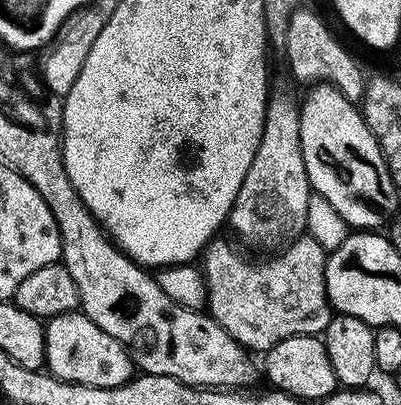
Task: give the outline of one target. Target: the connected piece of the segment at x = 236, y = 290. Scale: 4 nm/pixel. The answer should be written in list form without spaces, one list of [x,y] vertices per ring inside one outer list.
[[[306,233],[274,255],[277,255],[274,259],[262,263],[252,263],[241,255],[225,259],[221,237],[214,238],[203,252],[203,272],[209,290],[208,314],[250,352],[270,351],[279,341],[287,341],[287,337],[321,335],[331,318],[324,281],[325,247]]]

